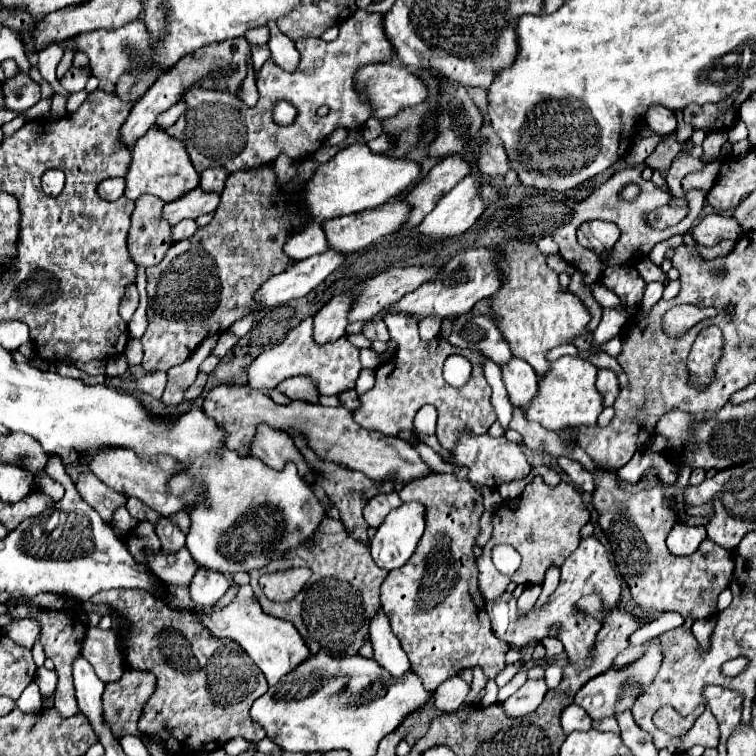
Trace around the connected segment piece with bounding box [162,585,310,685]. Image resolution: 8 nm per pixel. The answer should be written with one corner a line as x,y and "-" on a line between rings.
168,585
162,595
168,601
168,605
172,605
176,609
188,609
188,611
200,613
204,625
210,629
212,635
216,635
216,637
232,637
236,643
240,643
240,647
260,667
260,671
264,673
268,685
276,685
284,675
288,675
292,669
296,669
296,665
300,665
300,661
306,661
310,657
308,647
304,645
300,633
296,631
296,627
292,623
262,613
260,605
256,605
258,601
254,599
254,593
252,593
250,585
242,585
238,595
236,595
236,599
228,607
218,609
218,611
214,611
214,607
194,605
190,601
190,597
188,597
188,587

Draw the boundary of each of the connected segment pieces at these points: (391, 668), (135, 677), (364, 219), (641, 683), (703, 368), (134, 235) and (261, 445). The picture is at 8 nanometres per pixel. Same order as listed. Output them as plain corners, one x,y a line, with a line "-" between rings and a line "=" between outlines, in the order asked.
382,609
376,613
376,617
370,623
370,641
374,647
374,659
392,675
402,677
410,671
410,661
400,647
400,641
394,637
390,623
=
126,669
120,681
106,683
102,695
104,723
110,727
116,739
126,735
138,735
136,723
142,717
146,701
156,689
156,679
150,671
=
400,199
400,201
380,205
380,209
366,209
364,213
354,213
352,217
330,219
322,225
322,229
324,229
328,243
334,251
354,253
358,249
364,249
366,245
370,245
378,237
384,237
388,233
396,233
398,229
402,229
402,225
408,221
408,217
410,217
410,205
404,199
=
650,641
648,645
644,645
644,653
638,661
634,661
632,665
626,665
624,669
608,669
606,673
600,673
596,677
592,677
592,681
588,681
574,697
574,701
594,719
594,721
602,721
606,717
616,717
618,713
622,713
624,709
632,709
632,705
636,703
636,697
640,697
640,693
644,689
648,689
648,685
652,683
652,679
656,677
656,673
660,671
660,661
664,657
664,647
662,643
654,643
=
716,325
702,329
702,333
696,337
690,357
688,357
690,375
694,377
696,385
710,383
714,363
720,357
720,349
722,349
722,331
=
142,195
136,201
132,213
132,227
128,233
128,251
136,265
154,267
158,265
172,241
172,225
162,217
164,203
154,195
=
260,425
260,429
256,429
256,437
252,437
250,453
262,459
272,469
284,469
286,461
294,461
298,465
300,475
306,477
308,483
312,483
310,467
304,463
302,455
294,447
288,433
280,433
280,429
272,429
270,425

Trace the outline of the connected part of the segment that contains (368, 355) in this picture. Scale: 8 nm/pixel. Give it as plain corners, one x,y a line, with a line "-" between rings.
372,347
360,349
360,361
362,361
362,367
372,367
372,369
376,369
378,363
380,363
380,355
378,355

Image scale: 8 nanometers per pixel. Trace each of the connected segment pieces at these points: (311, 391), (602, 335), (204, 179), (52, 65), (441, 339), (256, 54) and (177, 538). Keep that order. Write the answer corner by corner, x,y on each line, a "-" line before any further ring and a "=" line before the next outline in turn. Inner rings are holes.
288,377
288,381
280,383
276,389
280,393
288,395
290,399
302,399
302,401
318,403
318,397
320,397
320,393
316,391
314,383
308,377
=
611,308
602,309
602,319
592,333
592,347
588,349
590,353
598,353
604,343
608,343
612,337
616,337
626,323
626,313
=
208,167
200,175
200,187
204,191
222,191
224,181
228,179
228,171
224,167
=
58,43
46,45
44,49
38,51
38,69
40,69
40,75
50,83
54,92
64,95
67,99
70,93
58,83
56,77
56,65
58,65
62,53
64,53
64,49
=
388,313
388,317
384,317
384,323
390,331
392,341
396,341
398,351
392,359
376,369
376,385
368,393
362,393
358,397
360,409
352,413
354,421
365,429
395,436
404,429
414,429
414,415
420,407
434,405
438,409
436,437
444,449
450,451
452,447
456,447
460,433
466,429
472,435
484,435
496,421
496,413
490,405
492,391
484,379
484,355
476,353
476,349
452,347
452,343
448,341
448,333
452,333
456,317
448,317
448,321
442,321
438,335
428,343
420,341
418,337
416,317
400,317
400,313
-
450,353
462,353
474,365
474,375
460,389
450,387
442,379
442,365
=
252,47
252,63
254,63
254,73
260,73
260,65
264,65
264,61
270,57
268,47
=
162,519
160,525
156,525
156,535
162,543
162,549
168,553
170,551
176,553
184,547
184,533
174,523
170,523
168,519

